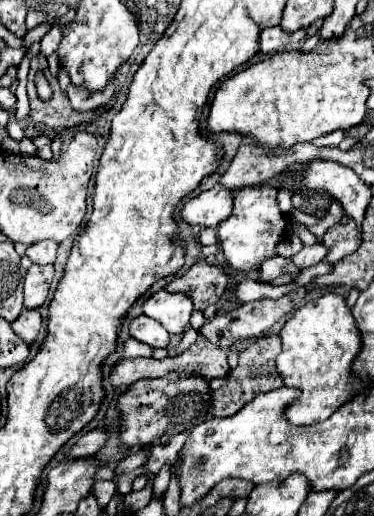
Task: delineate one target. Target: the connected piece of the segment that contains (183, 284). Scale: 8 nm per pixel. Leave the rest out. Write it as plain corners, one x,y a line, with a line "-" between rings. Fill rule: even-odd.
206,261
192,265
182,277
176,277
166,285
166,289
172,293
174,291
186,293
192,299
196,311
204,311
206,307
220,301
228,287
230,287
228,273
222,267
210,265

